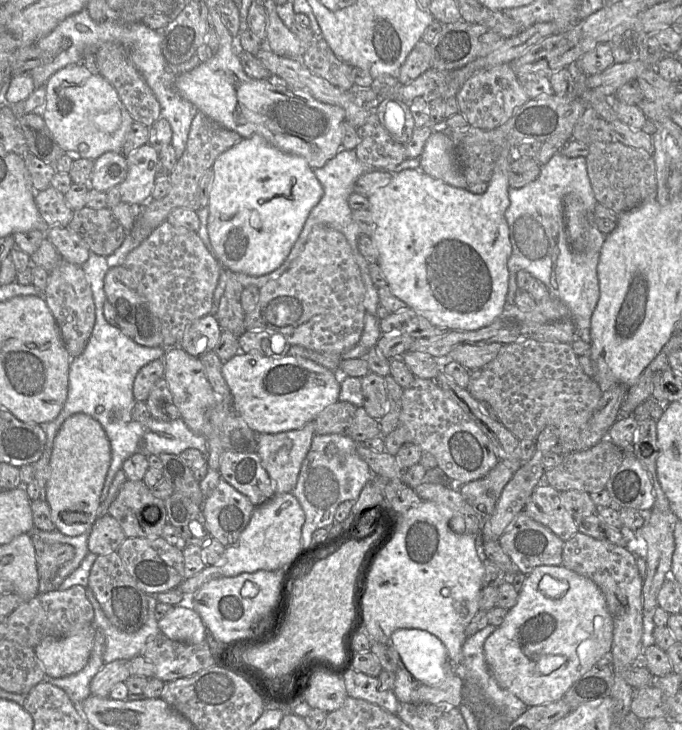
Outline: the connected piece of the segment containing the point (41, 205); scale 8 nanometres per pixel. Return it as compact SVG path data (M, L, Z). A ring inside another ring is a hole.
M52 186L35 193L35 203L41 218L50 227L67 227L73 210L68 206L65 196Z

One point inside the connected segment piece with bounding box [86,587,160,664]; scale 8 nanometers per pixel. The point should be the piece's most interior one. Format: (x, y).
(119, 645)

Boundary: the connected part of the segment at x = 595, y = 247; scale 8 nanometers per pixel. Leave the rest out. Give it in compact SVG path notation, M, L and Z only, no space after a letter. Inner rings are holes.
M560 152L556 153L540 167L539 177L535 181L518 189L510 187L509 200L505 218L512 253L508 259L507 304L514 304L518 290L516 274L525 270L544 283L552 297L561 300L568 307L575 320L579 340L590 344L591 316L600 294L597 267L606 235L595 224L594 209L597 200L588 176L586 157L567 157ZM570 193L577 195L582 201L589 222L587 246L583 251L574 251L567 239L563 199Z

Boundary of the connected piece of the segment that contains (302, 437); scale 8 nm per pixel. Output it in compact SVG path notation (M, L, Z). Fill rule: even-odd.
M315 420L302 428L256 436L256 452L274 483L275 494L292 493L315 435Z

